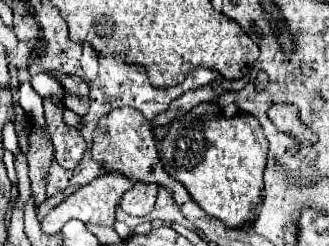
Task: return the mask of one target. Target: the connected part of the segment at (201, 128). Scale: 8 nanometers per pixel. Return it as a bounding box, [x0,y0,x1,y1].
[158,103,268,229]

